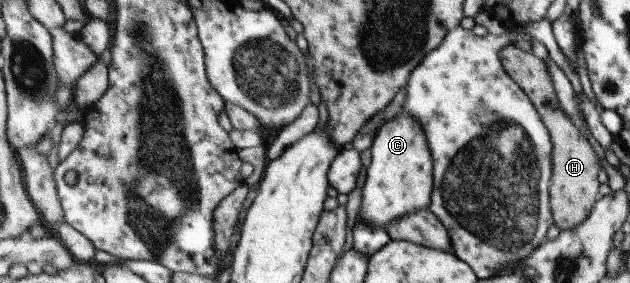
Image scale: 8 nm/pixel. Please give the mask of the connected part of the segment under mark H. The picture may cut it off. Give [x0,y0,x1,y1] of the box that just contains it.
[501,44,603,232]

